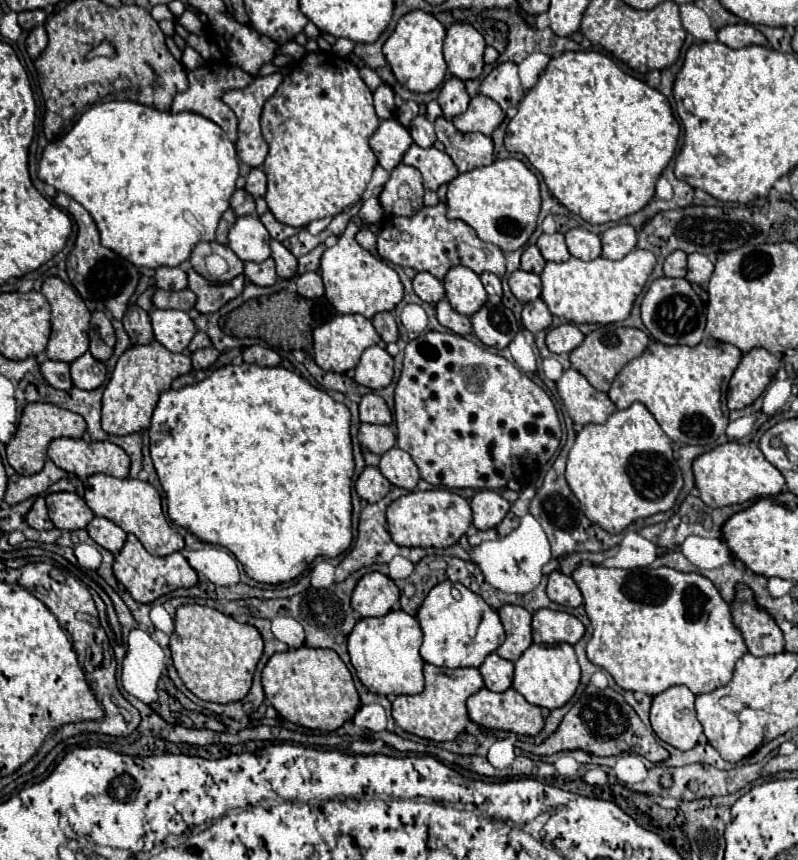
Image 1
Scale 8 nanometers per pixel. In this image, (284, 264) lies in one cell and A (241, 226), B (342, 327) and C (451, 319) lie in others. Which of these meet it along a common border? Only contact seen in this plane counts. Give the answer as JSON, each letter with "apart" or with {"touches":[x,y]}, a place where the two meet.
{"A":{"touches":[270,248]},"B":"apart","C":"apart"}

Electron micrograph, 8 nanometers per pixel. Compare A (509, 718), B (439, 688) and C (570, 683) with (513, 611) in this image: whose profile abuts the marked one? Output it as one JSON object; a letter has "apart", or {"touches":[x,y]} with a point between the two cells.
{"A":"apart","B":"apart","C":{"touches":[523,652]}}

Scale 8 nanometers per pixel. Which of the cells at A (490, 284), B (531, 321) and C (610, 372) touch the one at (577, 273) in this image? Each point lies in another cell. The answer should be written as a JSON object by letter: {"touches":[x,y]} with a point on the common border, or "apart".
{"A":"apart","B":{"touches":[547,306]},"C":{"touches":[608,324]}}

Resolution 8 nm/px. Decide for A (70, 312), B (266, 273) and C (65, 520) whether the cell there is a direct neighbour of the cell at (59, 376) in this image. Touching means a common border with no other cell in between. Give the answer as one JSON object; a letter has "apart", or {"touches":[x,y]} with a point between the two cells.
{"A":{"touches":[56,360]},"B":"apart","C":"apart"}

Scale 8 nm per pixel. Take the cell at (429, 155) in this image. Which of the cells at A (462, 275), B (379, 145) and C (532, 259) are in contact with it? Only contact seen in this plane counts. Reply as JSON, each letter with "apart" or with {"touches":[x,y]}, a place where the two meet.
{"A":"apart","B":{"touches":[406,151]},"C":"apart"}

